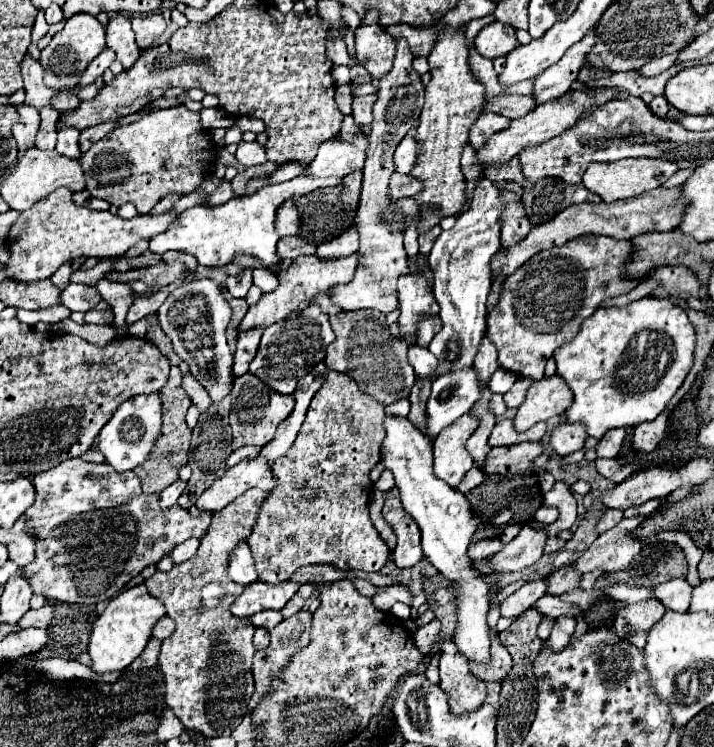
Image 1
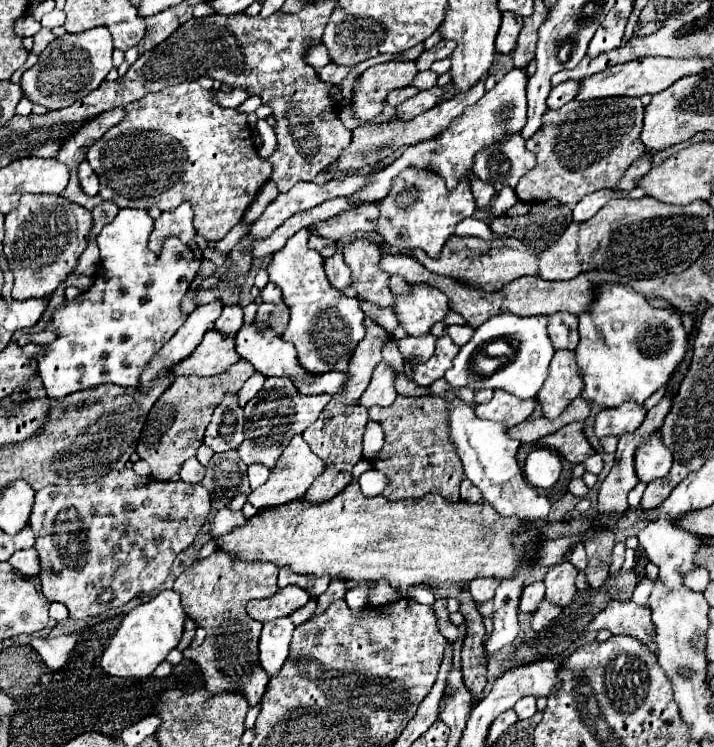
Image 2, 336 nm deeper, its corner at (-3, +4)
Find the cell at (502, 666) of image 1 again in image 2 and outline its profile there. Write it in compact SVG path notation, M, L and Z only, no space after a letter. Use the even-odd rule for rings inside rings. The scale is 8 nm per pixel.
M524 697L524 699L520 699L512 709L516 711L516 715L518 715L520 719L528 719L528 717L532 717L532 715L536 713L536 699Z

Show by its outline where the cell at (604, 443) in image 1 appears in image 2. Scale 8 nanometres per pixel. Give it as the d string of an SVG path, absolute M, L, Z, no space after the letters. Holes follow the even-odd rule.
M660 431L650 433L634 455L634 469L638 479L648 483L656 477L664 477L670 471L670 467L672 467L672 453L664 445Z

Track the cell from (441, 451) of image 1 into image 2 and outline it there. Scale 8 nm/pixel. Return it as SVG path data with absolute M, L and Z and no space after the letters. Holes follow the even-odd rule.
M494 391L494 397L486 405L476 405L474 411L480 419L494 419L506 427L522 423L536 409L536 399L518 399L506 391Z

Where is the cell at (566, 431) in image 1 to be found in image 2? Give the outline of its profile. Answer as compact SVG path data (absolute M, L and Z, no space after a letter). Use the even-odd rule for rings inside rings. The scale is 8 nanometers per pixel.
M624 403L622 407L614 407L612 411L600 411L594 421L594 435L598 439L608 435L624 435L638 429L638 425L644 421L646 411L642 405L636 403Z

